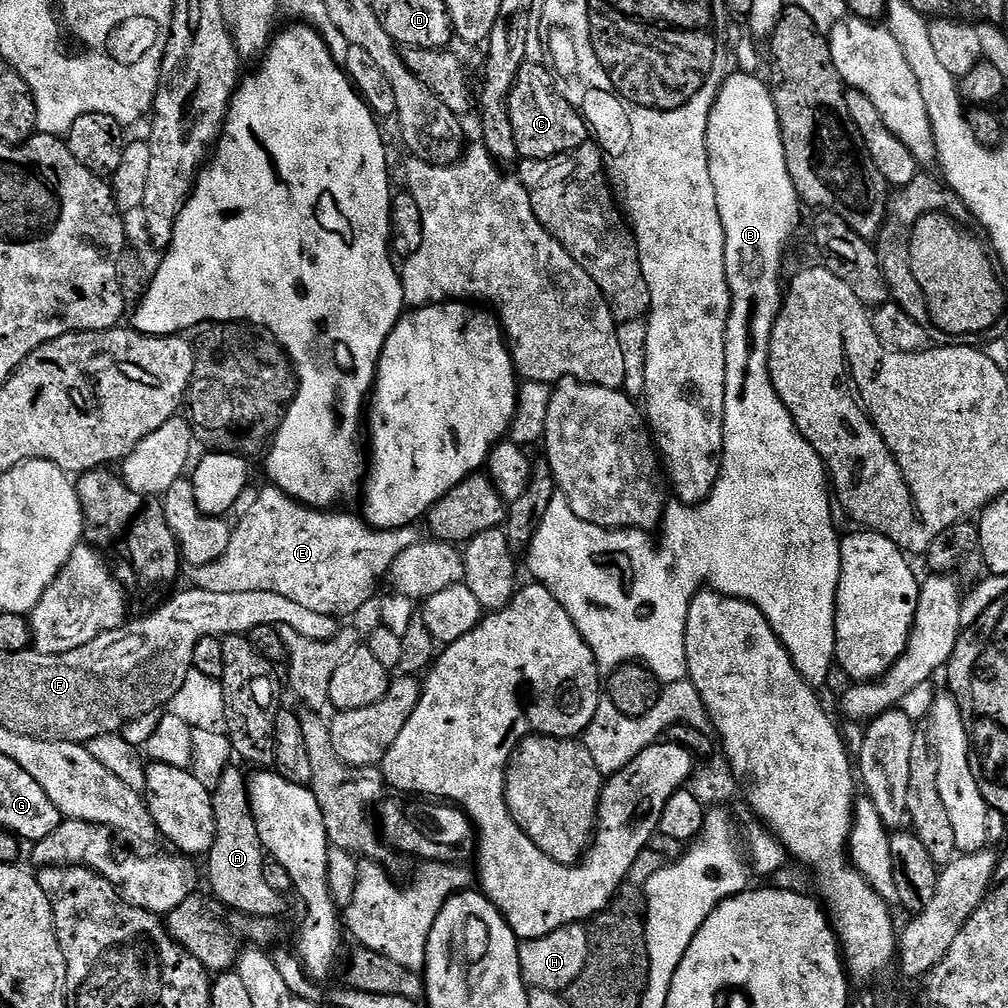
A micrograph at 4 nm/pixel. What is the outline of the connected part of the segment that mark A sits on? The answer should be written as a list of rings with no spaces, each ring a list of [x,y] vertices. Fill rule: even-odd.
[[[229,764],[215,788],[211,789],[216,837],[213,838],[212,848],[206,853],[208,880],[212,883],[213,894],[226,907],[245,912],[248,918],[268,918],[273,915],[272,908],[279,906],[282,896],[266,884],[266,853],[264,843],[260,841],[256,819],[252,817],[248,780],[235,766]]]

